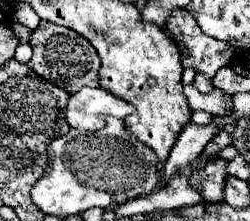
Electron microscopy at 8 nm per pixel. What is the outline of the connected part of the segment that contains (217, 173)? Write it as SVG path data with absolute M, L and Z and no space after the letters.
M213 159L211 163L205 165L205 169L201 169L193 179L191 185L195 187L197 183L203 185L203 199L209 203L223 203L223 187L227 183L227 159Z

